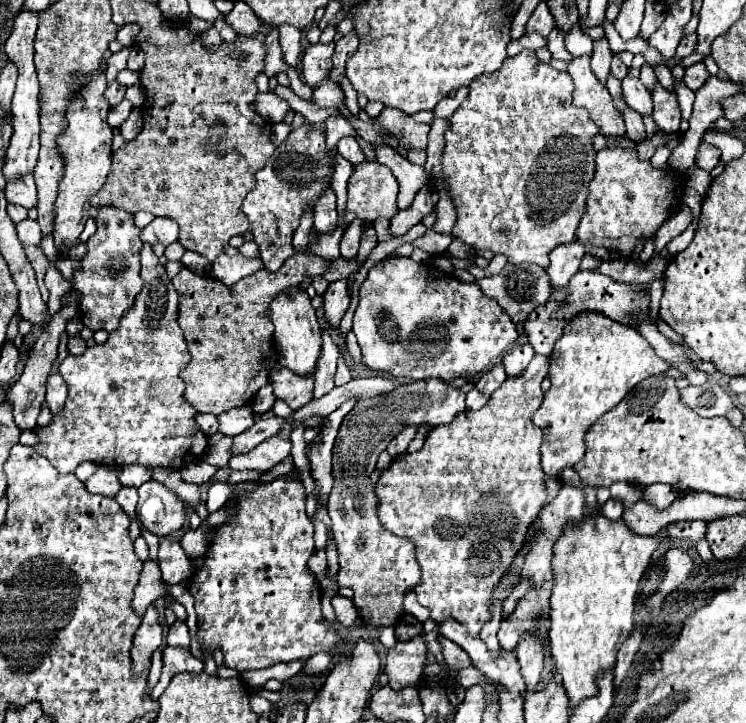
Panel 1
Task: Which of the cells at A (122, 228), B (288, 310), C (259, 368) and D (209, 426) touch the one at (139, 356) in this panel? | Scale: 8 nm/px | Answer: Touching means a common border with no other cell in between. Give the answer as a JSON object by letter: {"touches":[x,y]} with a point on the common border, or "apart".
{"A":{"touches":[137,294]},"B":"apart","C":{"touches":[187,348]},"D":{"touches":[199,426]}}

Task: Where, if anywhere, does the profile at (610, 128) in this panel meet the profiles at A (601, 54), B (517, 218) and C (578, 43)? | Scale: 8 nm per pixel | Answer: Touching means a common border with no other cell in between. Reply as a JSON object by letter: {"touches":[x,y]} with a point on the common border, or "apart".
{"A":{"touches":[594,73]},"B":{"touches":[580,106]},"C":{"touches":[581,55]}}

